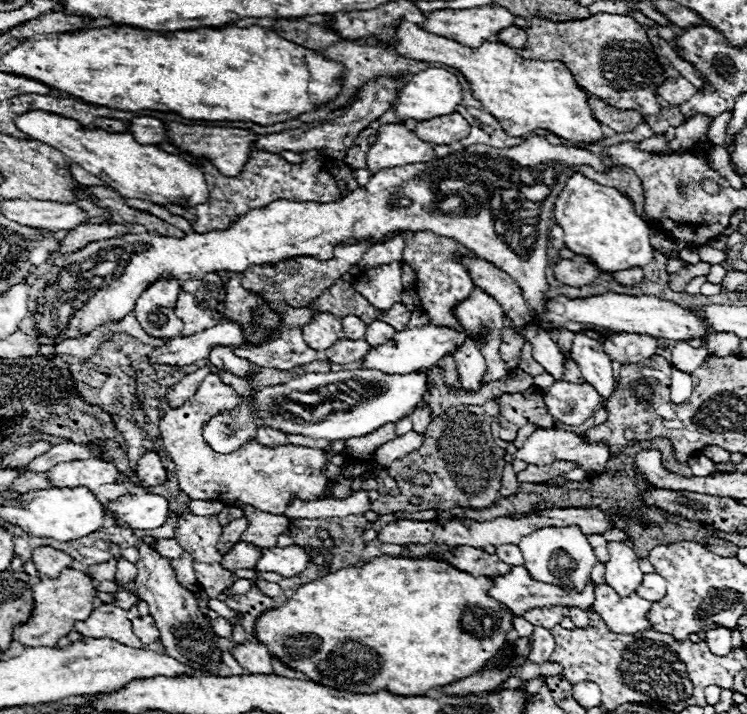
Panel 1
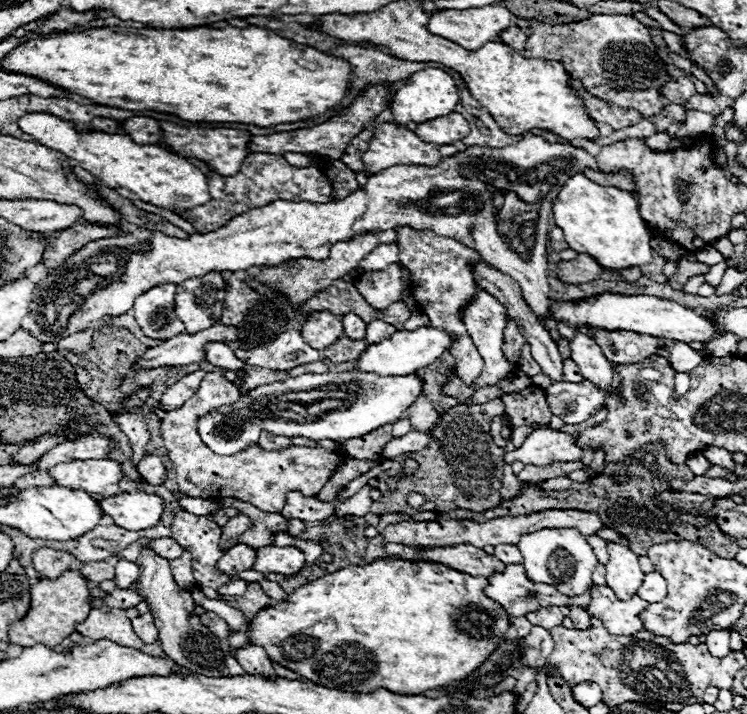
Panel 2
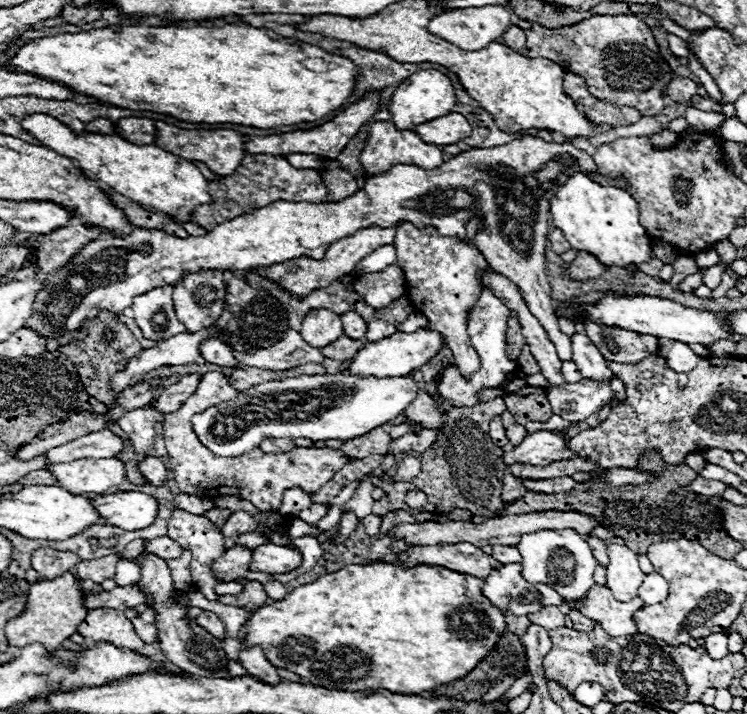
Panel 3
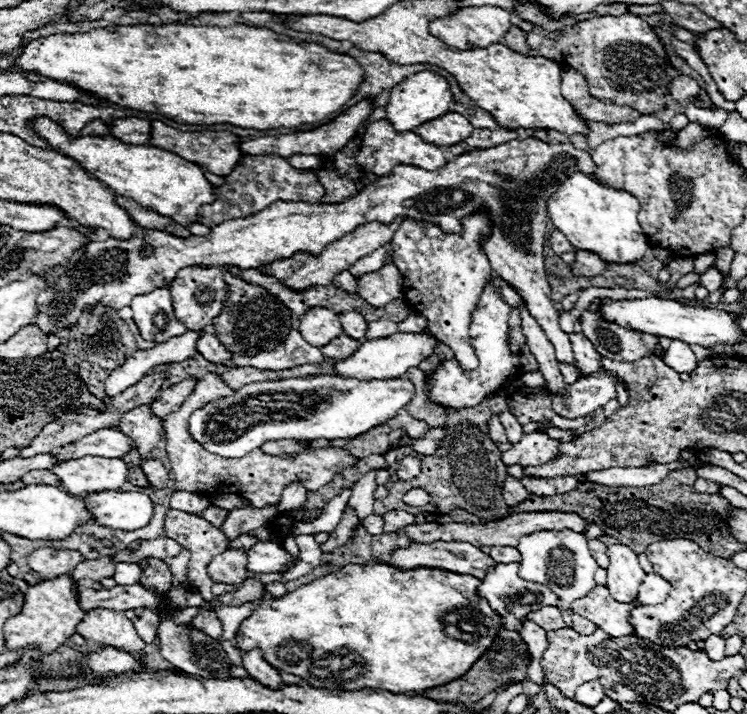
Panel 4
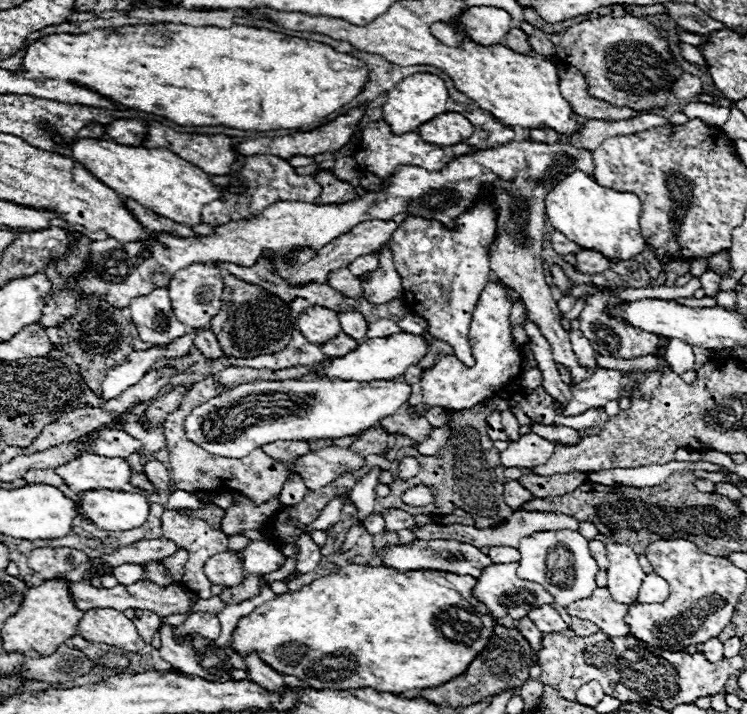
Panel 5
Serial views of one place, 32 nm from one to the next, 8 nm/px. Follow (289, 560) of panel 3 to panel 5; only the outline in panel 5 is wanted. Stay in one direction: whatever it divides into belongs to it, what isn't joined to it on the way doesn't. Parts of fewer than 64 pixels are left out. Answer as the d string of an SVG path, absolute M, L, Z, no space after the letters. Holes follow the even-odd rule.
M252 540L246 548L238 550L238 556L242 558L242 568L254 576L270 574L278 570L284 562L282 552L272 542L262 540Z

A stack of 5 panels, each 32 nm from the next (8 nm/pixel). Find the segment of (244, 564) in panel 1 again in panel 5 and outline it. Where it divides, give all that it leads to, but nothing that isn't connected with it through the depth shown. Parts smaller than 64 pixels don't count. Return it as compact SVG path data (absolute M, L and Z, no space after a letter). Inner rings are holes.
M232 550L212 556L204 564L204 570L206 570L206 576L210 578L210 582L220 584L220 586L240 584L242 578L246 576L246 572L242 570L242 562L238 560L236 552L232 552Z

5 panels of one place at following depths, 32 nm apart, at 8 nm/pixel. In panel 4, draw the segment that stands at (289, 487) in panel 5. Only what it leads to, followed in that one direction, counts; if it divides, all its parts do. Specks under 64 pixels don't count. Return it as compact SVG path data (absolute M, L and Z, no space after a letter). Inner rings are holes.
M294 482L290 486L286 486L286 490L282 492L278 510L286 512L286 510L296 510L306 502L306 488L300 482Z

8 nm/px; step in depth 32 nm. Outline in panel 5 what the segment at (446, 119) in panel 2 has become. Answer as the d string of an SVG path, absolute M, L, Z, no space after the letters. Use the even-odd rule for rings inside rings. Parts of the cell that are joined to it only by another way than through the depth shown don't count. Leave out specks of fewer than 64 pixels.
M446 112L418 126L416 132L422 136L424 142L430 142L436 146L454 146L470 138L470 134L474 134L474 126L462 114Z

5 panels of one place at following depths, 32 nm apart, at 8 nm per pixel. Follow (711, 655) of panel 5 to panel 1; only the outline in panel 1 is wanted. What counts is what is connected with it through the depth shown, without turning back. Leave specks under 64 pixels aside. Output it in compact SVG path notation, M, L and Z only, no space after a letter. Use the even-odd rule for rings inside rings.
M712 628L706 632L706 644L712 654L728 654L730 652L730 628Z

